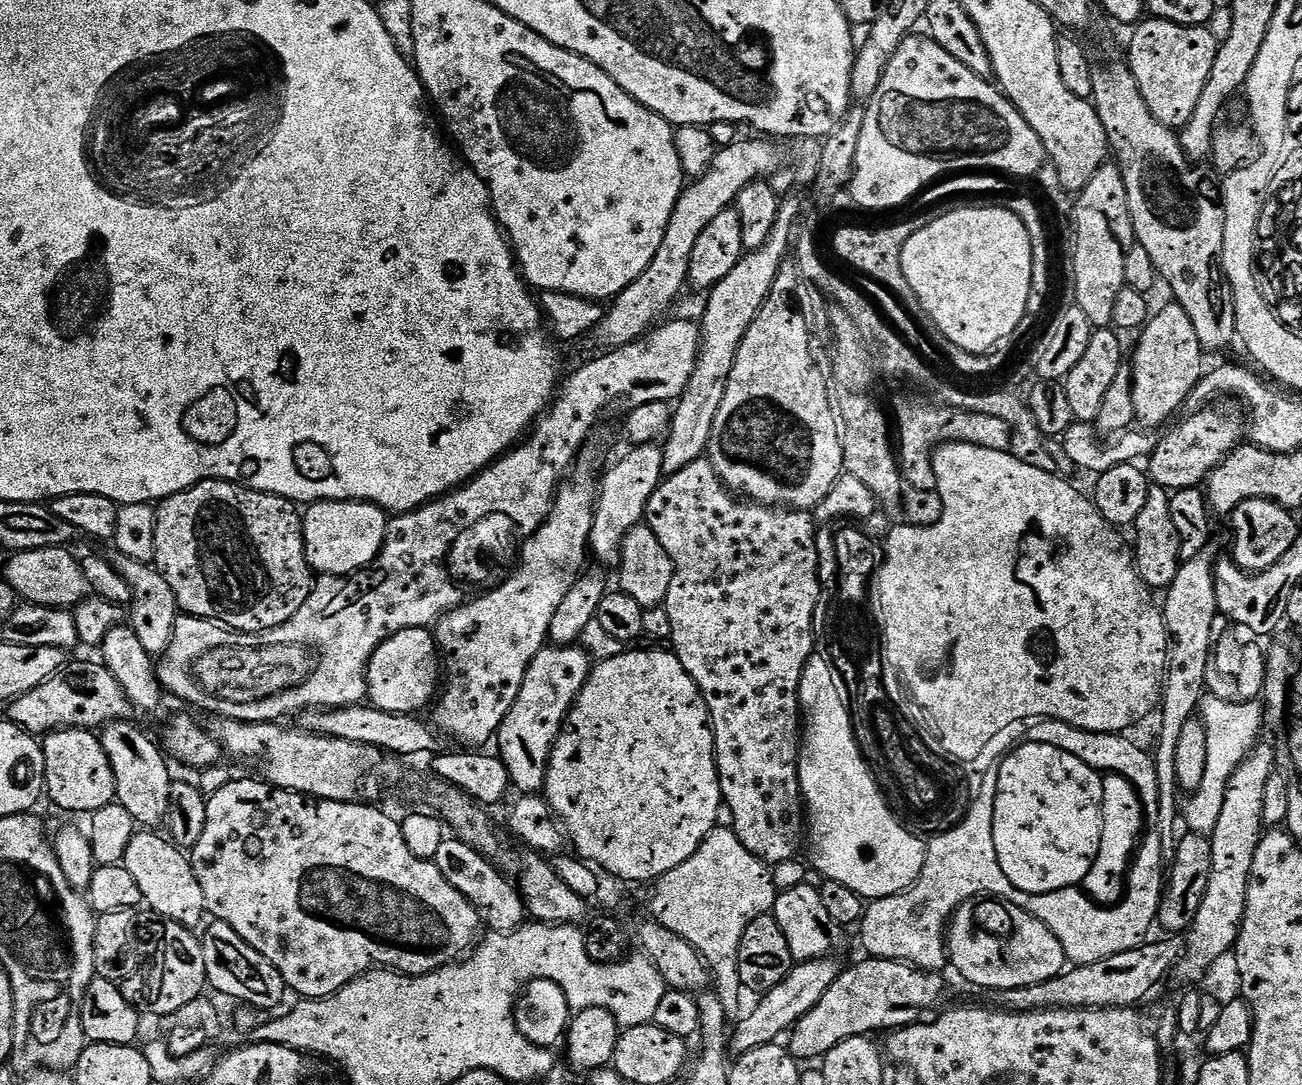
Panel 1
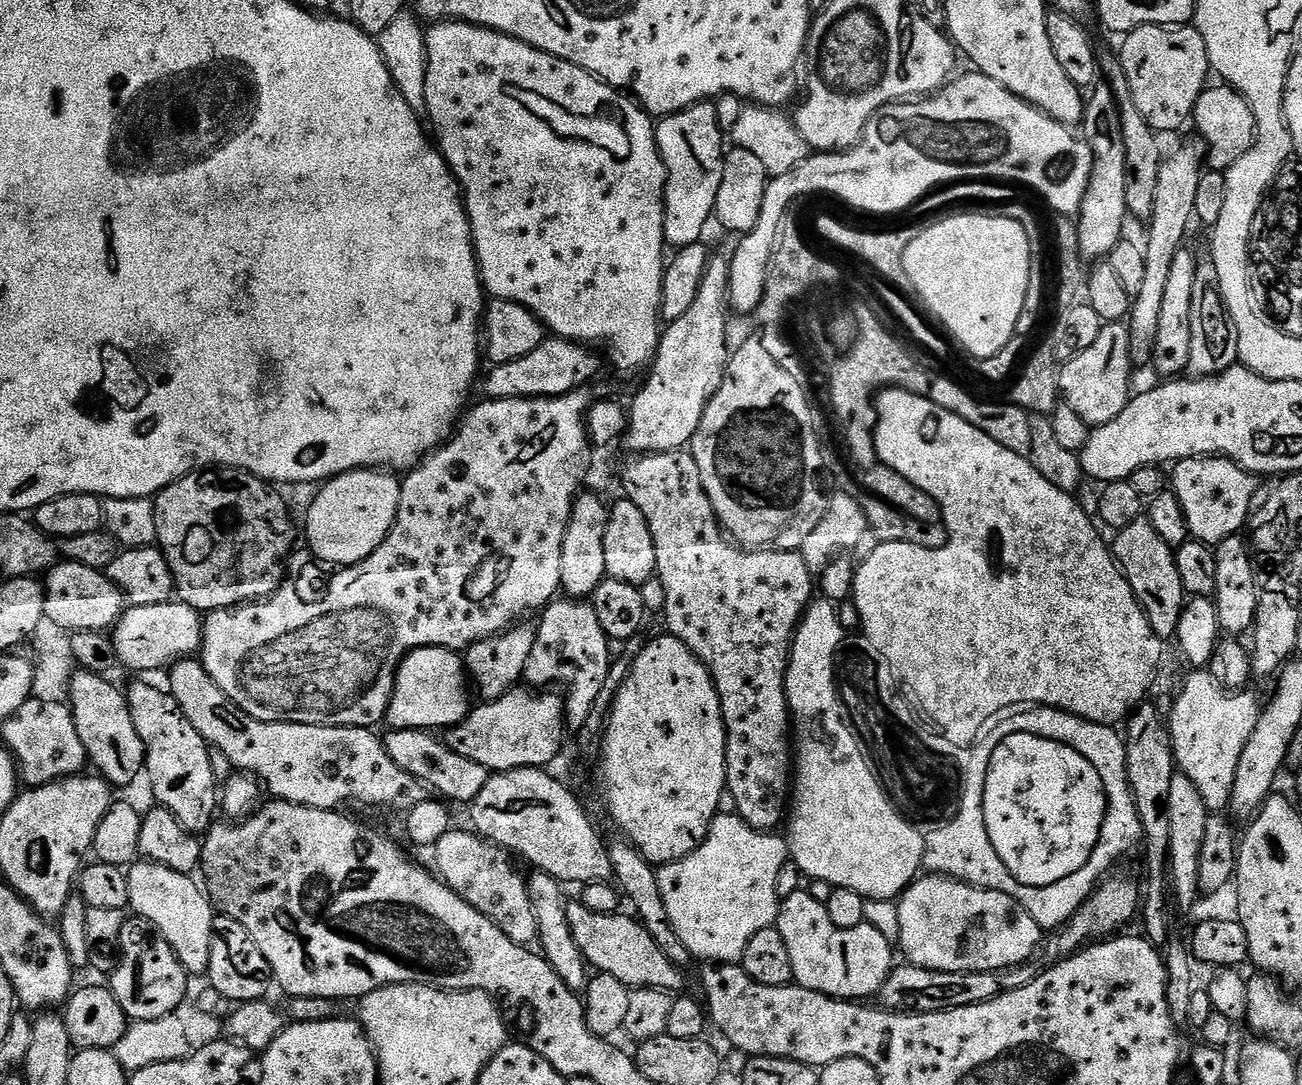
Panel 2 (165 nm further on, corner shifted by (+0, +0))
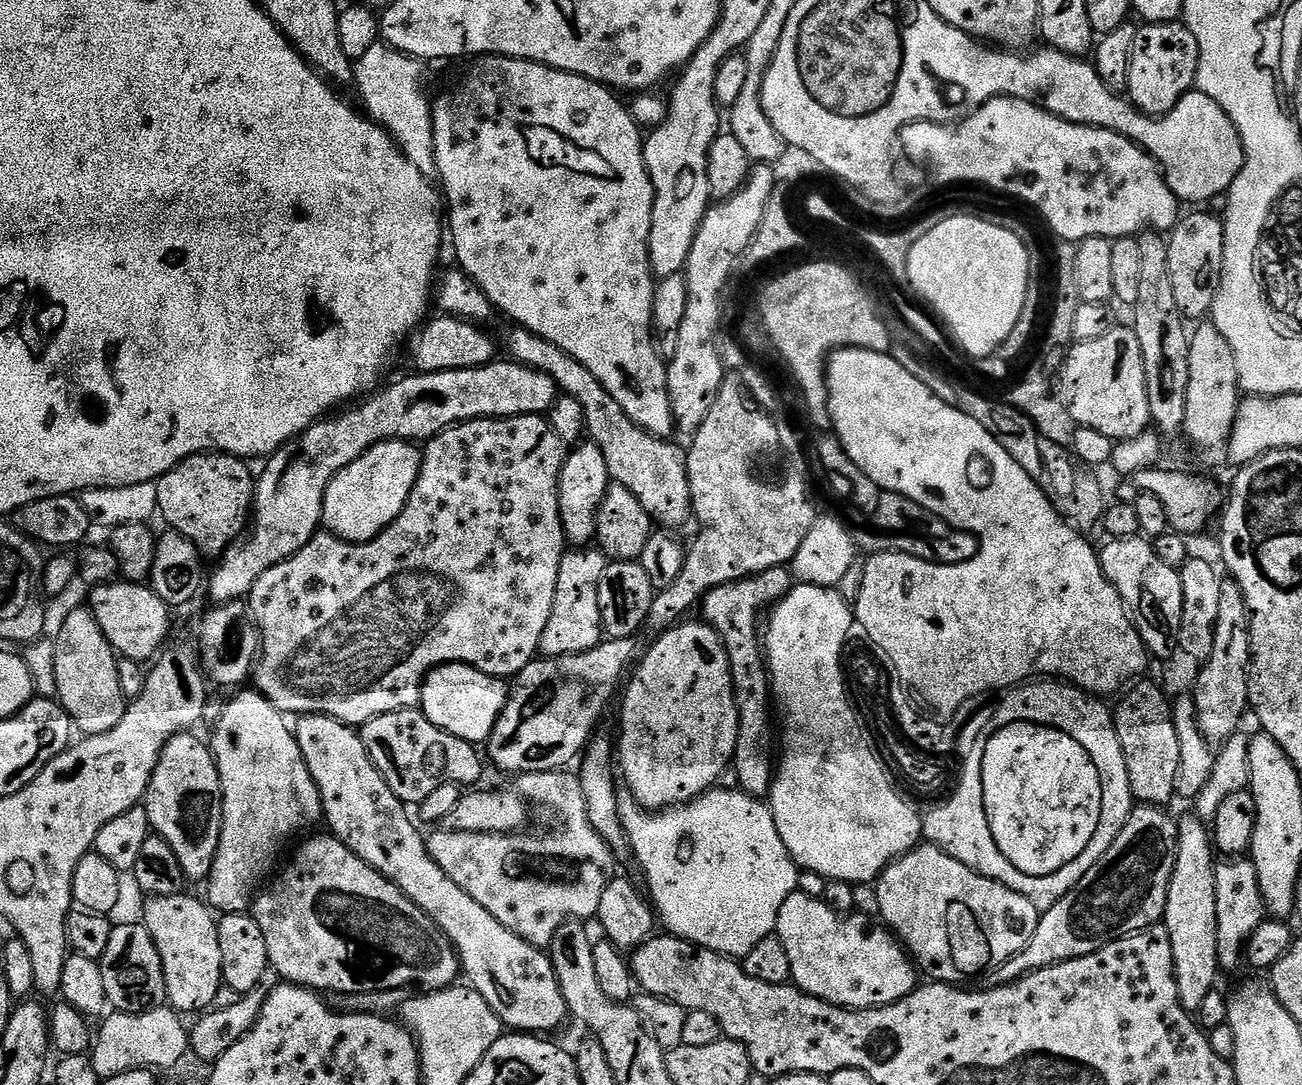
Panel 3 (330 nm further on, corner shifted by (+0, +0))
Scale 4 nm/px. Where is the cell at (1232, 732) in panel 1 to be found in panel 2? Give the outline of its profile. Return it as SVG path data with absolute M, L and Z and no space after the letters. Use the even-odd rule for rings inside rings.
M1192 670L1184 680L1172 713L1167 713L1168 733L1172 736L1172 752L1176 756L1176 767L1202 794L1209 813L1220 814L1232 803L1234 774L1238 774L1238 758L1258 726L1262 711L1262 700L1251 690L1226 688L1211 670Z

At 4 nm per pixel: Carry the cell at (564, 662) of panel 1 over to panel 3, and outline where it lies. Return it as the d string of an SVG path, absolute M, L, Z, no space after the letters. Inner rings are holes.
M580 546L565 551L560 559L558 590L554 590L554 610L550 610L550 622L546 622L546 630L542 630L540 652L545 657L577 656L602 643L604 627L602 610L598 610L598 582L609 563L608 557L596 546Z

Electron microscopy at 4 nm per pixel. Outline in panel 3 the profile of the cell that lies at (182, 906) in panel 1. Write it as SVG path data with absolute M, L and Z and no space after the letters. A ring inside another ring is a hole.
M177 894L175 896L152 896L144 908L142 923L152 935L164 971L164 990L166 1000L177 1013L203 1013L211 1009L215 996L224 984L224 967L222 966L222 946L218 920L203 899L195 900L192 896Z

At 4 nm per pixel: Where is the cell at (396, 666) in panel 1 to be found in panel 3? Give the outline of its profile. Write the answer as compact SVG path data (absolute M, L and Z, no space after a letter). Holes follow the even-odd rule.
M444 664L434 668L420 687L420 711L438 730L480 746L490 738L508 701L509 685L499 676L487 676L469 664Z

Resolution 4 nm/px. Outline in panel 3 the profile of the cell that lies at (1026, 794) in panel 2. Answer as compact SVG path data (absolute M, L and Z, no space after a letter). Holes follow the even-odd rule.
M1014 725L1009 729L1003 730L1003 735L995 737L992 744L989 744L986 751L982 754L982 794L984 795L984 809L986 817L990 820L990 827L996 838L1000 841L1000 846L1008 856L1012 857L1012 861L1020 865L1020 868L1030 873L1051 872L1053 868L1059 868L1065 860L1071 860L1072 856L1080 852L1084 844L1088 843L1088 837L1092 835L1092 831L1096 826L1096 819L1099 816L1099 796L1100 790L1097 784L1096 772L1088 760L1088 756L1068 740L1067 737L1040 730L1038 726L1032 725Z

